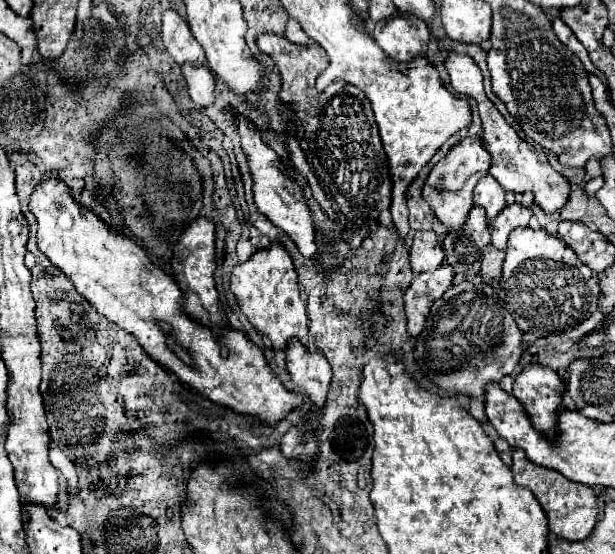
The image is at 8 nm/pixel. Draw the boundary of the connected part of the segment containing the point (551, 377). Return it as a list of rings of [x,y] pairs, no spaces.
[[[535,362],[525,366],[513,382],[515,398],[525,406],[533,426],[549,438],[555,434],[563,390],[565,386],[557,372]]]

